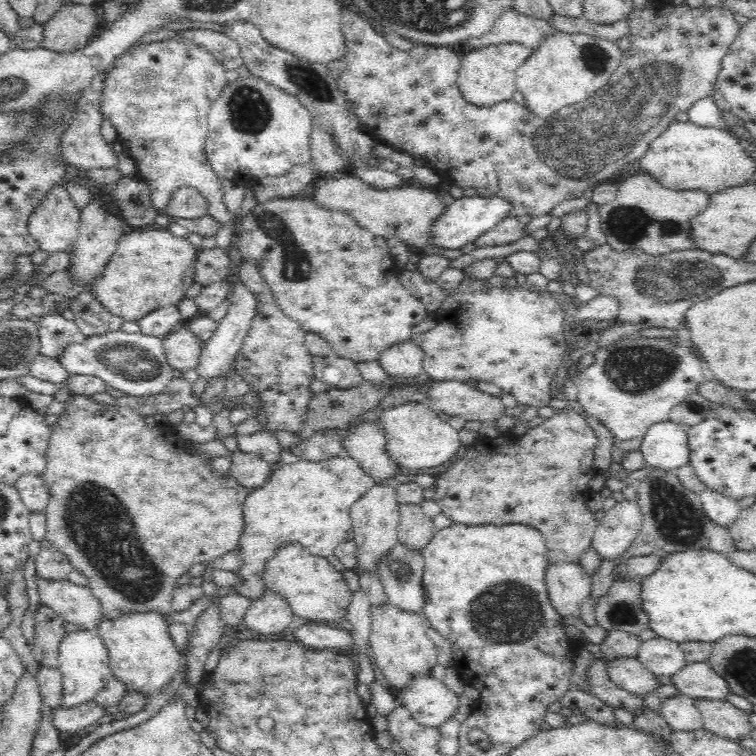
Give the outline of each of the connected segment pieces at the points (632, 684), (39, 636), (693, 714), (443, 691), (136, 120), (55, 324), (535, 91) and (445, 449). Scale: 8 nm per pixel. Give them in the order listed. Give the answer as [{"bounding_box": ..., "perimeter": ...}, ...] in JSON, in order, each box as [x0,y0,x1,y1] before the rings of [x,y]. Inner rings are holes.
[{"bounding_box":[604,656,662,696],"perimeter":[[[619,656],[615,659],[607,659],[607,666],[604,669],[604,672],[608,676],[608,679],[611,683],[627,690],[631,694],[636,696],[646,696],[646,694],[654,693],[654,690],[662,687],[662,684],[659,684],[656,679],[656,675],[653,672],[650,672],[636,657],[625,657]]]},{"bounding_box":[31,604,68,668],"perimeter":[[[44,604],[34,612],[34,620],[35,635],[31,644],[34,660],[41,666],[59,668],[60,641],[68,633],[63,627],[65,620]]]},{"bounding_box":[660,694,703,732],"perimeter":[[[679,694],[663,700],[660,714],[673,732],[703,728],[703,717],[695,700],[685,695]]]},{"bounding_box":[402,674,461,729],"perimeter":[[[418,674],[402,690],[403,706],[423,726],[440,729],[451,720],[461,705],[459,696],[432,674]]]},{"bounding_box":[101,39,238,226],"perimeter":[[[167,39],[148,44],[131,45],[116,60],[107,77],[103,80],[101,111],[117,130],[123,151],[134,160],[136,175],[146,181],[152,196],[152,205],[161,212],[169,206],[172,194],[182,186],[199,190],[208,202],[208,215],[225,226],[230,222],[238,223],[236,215],[225,206],[221,178],[214,172],[204,153],[208,128],[208,114],[212,103],[218,100],[228,84],[224,65],[202,46],[190,39]]]},{"bounding_box":[38,313,87,359],"perimeter":[[[52,313],[42,316],[38,322],[38,335],[41,341],[41,354],[58,359],[70,344],[82,343],[87,336],[80,331],[75,320]]]},{"bounding_box":[515,32,623,118],"perimeter":[[[556,32],[554,36],[546,37],[530,58],[517,68],[515,83],[525,98],[527,109],[540,118],[548,118],[600,90],[615,74],[622,57],[623,50],[612,40],[582,32]]]},{"bounding_box":[378,402,463,471],"perimeter":[[[405,402],[386,409],[378,421],[386,431],[386,451],[401,467],[409,470],[429,471],[440,469],[451,462],[458,449],[463,446],[458,437],[459,430],[441,419],[437,411],[432,411],[424,402]]]}]

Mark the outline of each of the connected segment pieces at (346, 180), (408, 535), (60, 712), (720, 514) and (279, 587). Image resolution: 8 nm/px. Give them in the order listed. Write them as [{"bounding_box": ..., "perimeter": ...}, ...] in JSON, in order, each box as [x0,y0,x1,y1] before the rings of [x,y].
[{"bounding_box":[312,172,447,250],"perimeter":[[[346,172],[339,176],[325,177],[315,185],[312,200],[326,210],[348,214],[375,236],[400,241],[418,250],[426,250],[431,244],[433,225],[447,209],[442,201],[443,192],[414,182],[400,187],[377,189],[360,177]]]},{"bounding_box":[399,504,435,551],"perimeter":[[[400,504],[399,513],[399,542],[422,551],[435,534],[433,518],[424,514],[420,504]]]},{"bounding_box":[52,700,108,734],"perimeter":[[[94,700],[78,704],[72,708],[56,707],[52,710],[52,723],[61,733],[73,734],[81,729],[91,729],[102,717],[108,715],[108,710],[94,703]]]},{"bounding_box":[699,489,740,527],"perimeter":[[[711,489],[699,493],[706,517],[722,527],[729,527],[740,514],[739,501]]]},{"bounding_box":[263,542,353,624],"perimeter":[[[298,542],[283,544],[274,556],[266,561],[263,581],[267,588],[286,600],[297,621],[304,618],[309,622],[327,624],[339,619],[344,620],[353,597],[344,577],[326,557],[313,555]]]}]

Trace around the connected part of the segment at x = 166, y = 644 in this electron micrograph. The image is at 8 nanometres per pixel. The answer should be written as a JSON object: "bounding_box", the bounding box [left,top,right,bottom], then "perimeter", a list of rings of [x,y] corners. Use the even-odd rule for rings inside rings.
{"bounding_box":[96,612,183,696],"perimeter":[[[130,612],[110,620],[102,616],[96,632],[108,648],[111,674],[126,686],[128,693],[157,696],[178,674],[183,658],[169,633],[169,624],[160,612]]]}

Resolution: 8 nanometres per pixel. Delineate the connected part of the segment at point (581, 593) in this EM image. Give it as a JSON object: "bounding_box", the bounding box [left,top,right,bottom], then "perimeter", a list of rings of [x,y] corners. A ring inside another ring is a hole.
{"bounding_box":[545,562,592,618],"perimeter":[[[578,562],[549,564],[545,583],[550,602],[562,618],[579,615],[580,606],[591,593],[592,576]]]}

